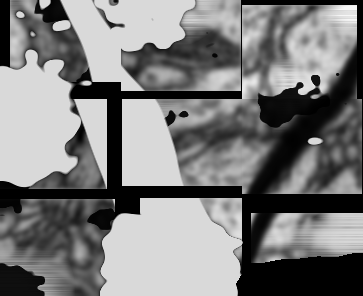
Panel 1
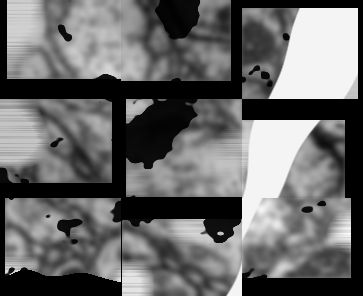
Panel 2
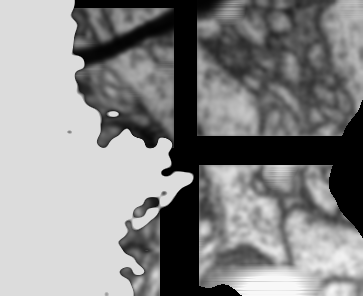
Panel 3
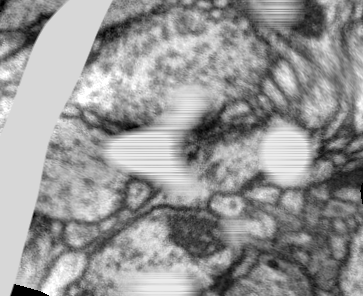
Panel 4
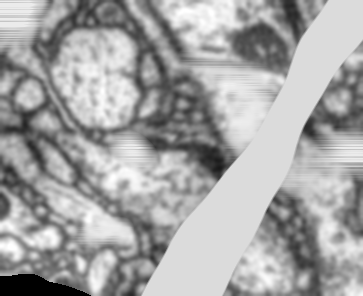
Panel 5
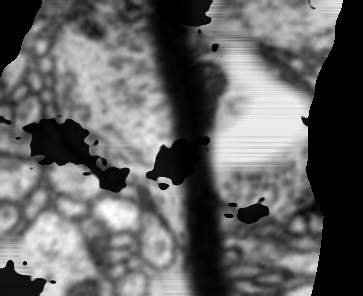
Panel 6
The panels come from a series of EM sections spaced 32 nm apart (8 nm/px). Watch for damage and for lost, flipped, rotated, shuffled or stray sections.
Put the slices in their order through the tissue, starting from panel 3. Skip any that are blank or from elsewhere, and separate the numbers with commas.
3, 5, 2, 4, 1, 6

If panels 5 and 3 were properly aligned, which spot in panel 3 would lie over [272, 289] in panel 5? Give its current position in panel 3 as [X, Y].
[134, 239]

